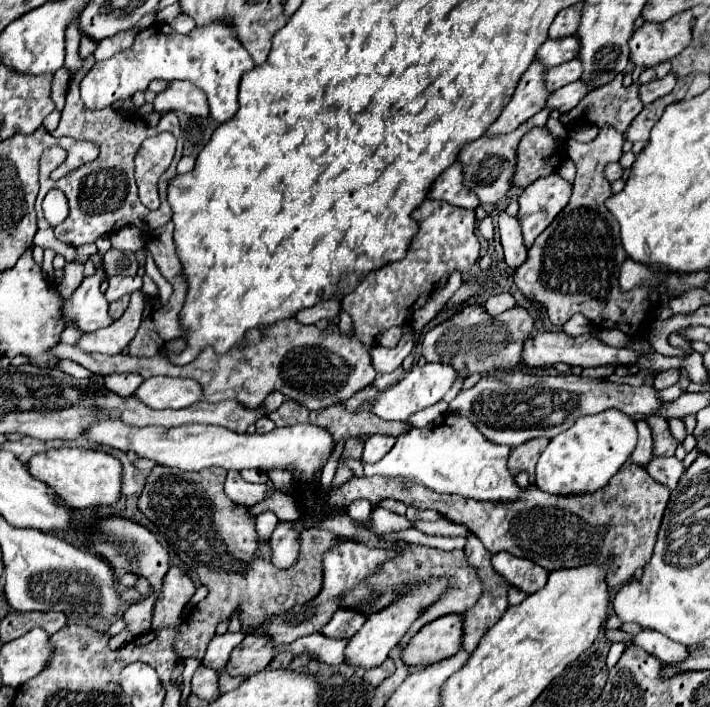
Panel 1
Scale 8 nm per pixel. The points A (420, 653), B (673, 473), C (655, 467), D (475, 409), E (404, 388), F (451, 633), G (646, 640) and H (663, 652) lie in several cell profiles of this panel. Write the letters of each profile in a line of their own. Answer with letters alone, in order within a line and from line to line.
A F
B C
D
E
G H

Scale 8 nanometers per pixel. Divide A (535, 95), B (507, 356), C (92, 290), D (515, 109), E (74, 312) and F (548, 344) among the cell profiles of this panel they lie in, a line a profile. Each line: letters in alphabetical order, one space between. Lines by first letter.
A D
B
C E
F

